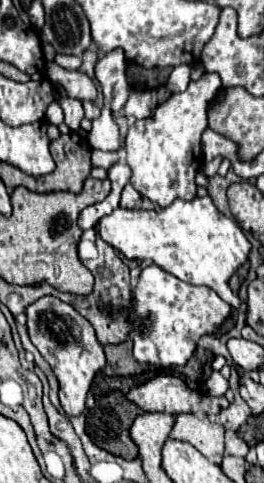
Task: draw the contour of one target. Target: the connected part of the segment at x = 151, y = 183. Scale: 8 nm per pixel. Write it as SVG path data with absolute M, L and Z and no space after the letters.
M204 73L198 81L190 81L184 93L174 93L166 103L156 107L152 119L134 121L126 135L126 163L132 169L130 183L138 193L158 207L168 207L174 199L192 201L196 197L194 177L202 167L200 137L206 125L208 103L220 89L218 73Z

